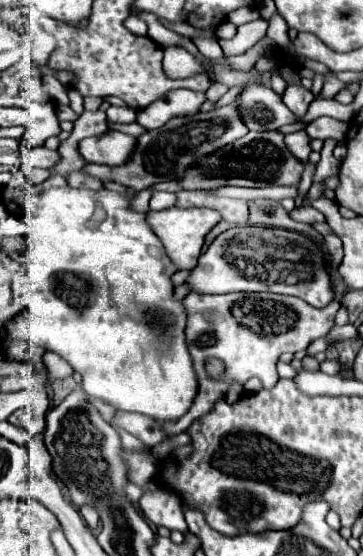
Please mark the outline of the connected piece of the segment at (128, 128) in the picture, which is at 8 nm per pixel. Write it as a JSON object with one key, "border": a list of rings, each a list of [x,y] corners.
{"border":[[[108,121],[108,127],[110,127],[112,131],[122,131],[122,133],[132,135],[132,137],[138,137],[142,131],[146,131],[146,129],[140,129],[138,123],[130,123],[130,125],[112,125],[112,121]]]}

